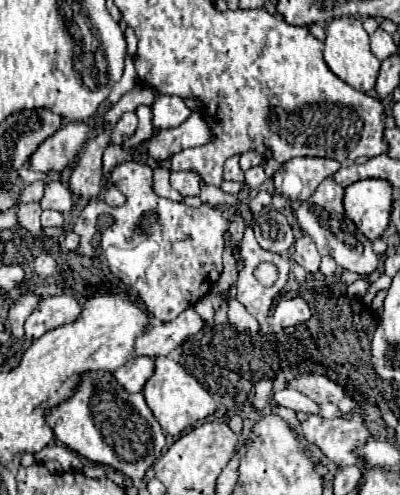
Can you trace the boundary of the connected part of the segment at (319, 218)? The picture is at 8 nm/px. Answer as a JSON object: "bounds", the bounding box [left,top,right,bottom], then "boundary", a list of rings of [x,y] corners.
{"bounds":[296,178,380,276],"boundary":[[[326,178],[308,200],[300,202],[300,206],[296,210],[298,226],[302,228],[304,234],[308,234],[314,240],[320,254],[328,252],[336,260],[336,264],[342,266],[344,270],[370,276],[376,270],[380,258],[374,254],[372,242],[346,216],[344,206],[342,206],[342,198],[344,198],[344,188],[338,186],[332,178]]]}

